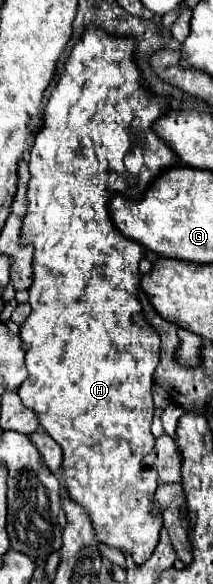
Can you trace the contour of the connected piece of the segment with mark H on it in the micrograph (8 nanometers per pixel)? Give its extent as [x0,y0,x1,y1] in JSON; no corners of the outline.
[18,27,178,565]

